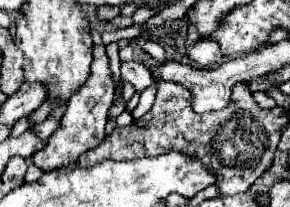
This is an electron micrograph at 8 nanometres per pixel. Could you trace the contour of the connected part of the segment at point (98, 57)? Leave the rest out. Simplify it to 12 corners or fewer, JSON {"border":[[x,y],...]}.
{"border":[[101,35],[89,79],[31,161],[43,173],[75,163],[105,139],[109,87]]}

